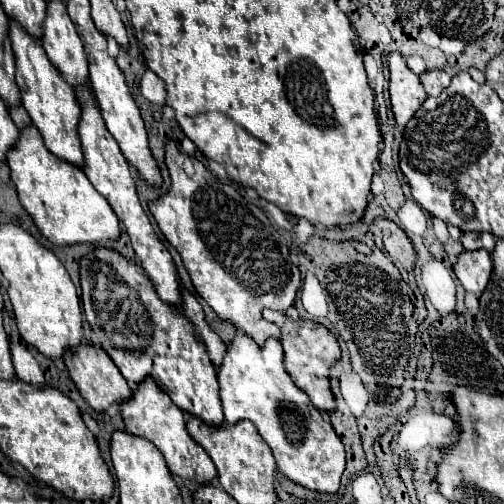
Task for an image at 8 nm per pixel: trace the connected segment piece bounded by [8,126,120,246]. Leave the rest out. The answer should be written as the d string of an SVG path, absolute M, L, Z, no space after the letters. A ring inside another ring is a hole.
M28 126L20 132L18 144L8 152L8 166L20 204L32 216L40 234L54 246L100 244L106 240L118 240L120 222L112 214L106 198L96 192L84 170L52 156L34 126Z

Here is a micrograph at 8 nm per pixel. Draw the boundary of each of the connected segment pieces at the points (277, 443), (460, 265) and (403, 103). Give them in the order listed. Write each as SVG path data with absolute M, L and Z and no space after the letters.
M238 332L218 370L220 398L228 424L250 420L262 440L270 446L278 472L292 482L322 494L336 494L344 472L344 444L330 420L312 406L308 396L292 382L284 368L282 344L274 338L260 348L252 338Z
M464 250L452 264L452 270L458 276L458 280L466 292L474 292L476 296L480 296L492 274L490 252L486 252L486 250L466 252Z
M400 52L388 54L388 68L390 68L390 102L392 112L396 116L396 126L402 130L406 122L414 116L414 112L426 100L426 90L418 82L418 76L406 66Z

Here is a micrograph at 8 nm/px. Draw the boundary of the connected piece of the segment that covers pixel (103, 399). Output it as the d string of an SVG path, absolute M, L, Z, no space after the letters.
M82 344L76 350L68 350L64 354L64 362L66 362L66 368L70 370L70 378L74 380L78 392L92 406L92 410L106 412L112 404L122 404L122 402L132 398L130 386L122 378L122 374L118 374L118 368L114 366L112 358L102 348Z

